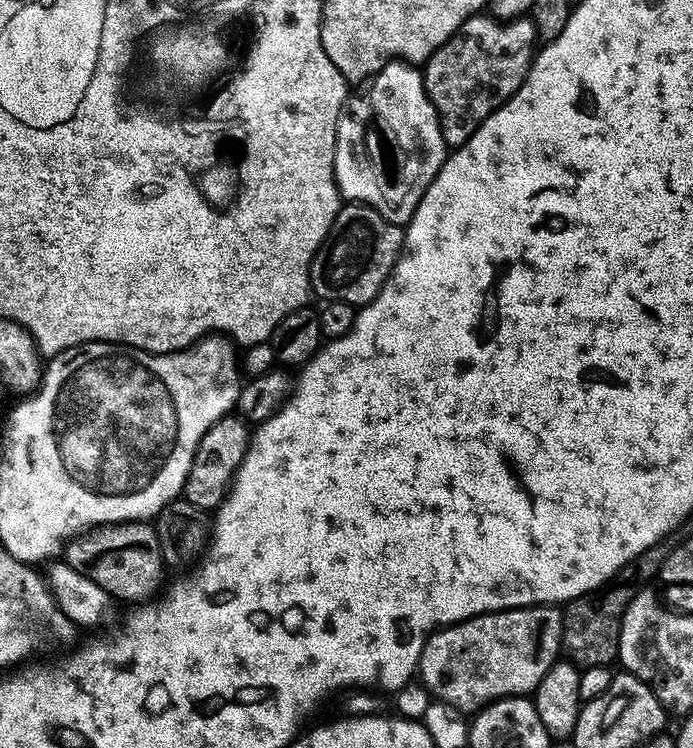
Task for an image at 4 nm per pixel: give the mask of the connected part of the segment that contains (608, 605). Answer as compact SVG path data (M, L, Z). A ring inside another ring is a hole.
M619 584L590 592L587 596L577 596L575 600L567 601L563 609L562 648L566 656L568 652L567 659L581 669L608 666L617 659L620 650L620 619L623 618L626 606L634 595L633 589L630 590L626 585ZM616 586L617 588L612 588Z

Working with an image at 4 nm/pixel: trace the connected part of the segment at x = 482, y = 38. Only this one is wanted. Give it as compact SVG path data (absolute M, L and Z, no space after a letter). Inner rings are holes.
M477 14L462 22L457 32L423 65L424 89L438 114L442 138L449 149L455 150L466 143L470 134L482 126L484 119L500 107L501 104L496 100L496 74L512 74L518 83L524 81L534 59L532 43L537 43L537 40L536 25L531 19L505 22L488 14Z

